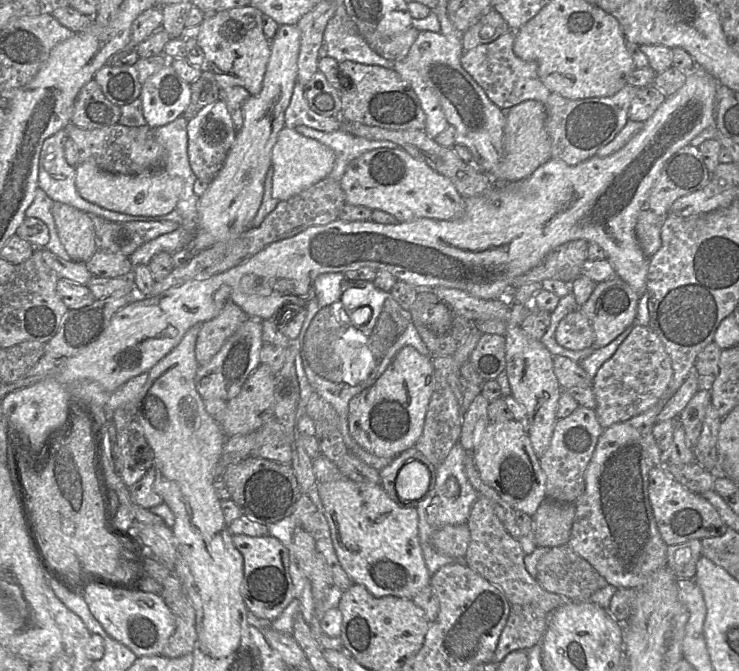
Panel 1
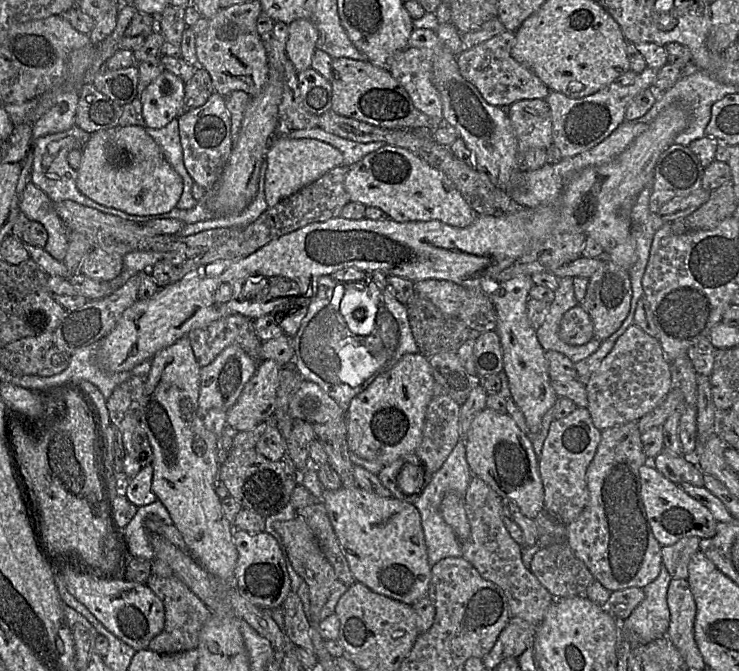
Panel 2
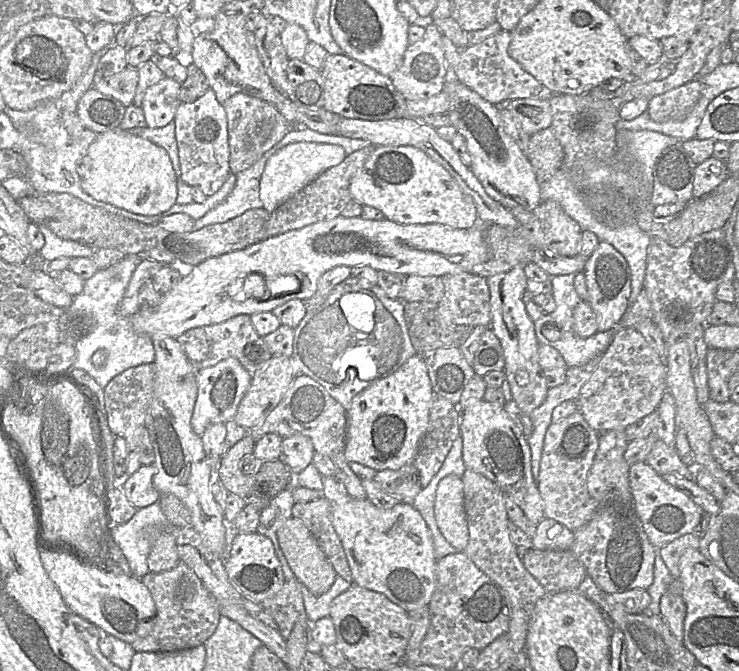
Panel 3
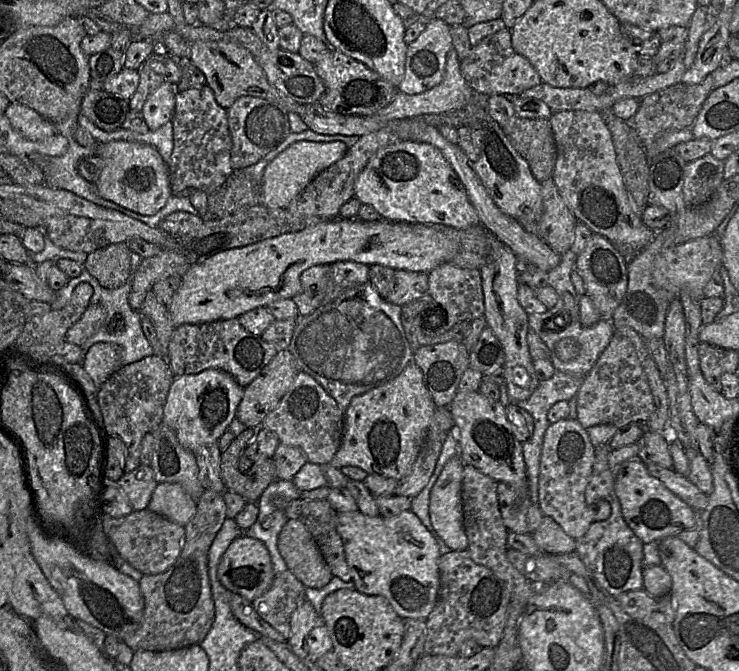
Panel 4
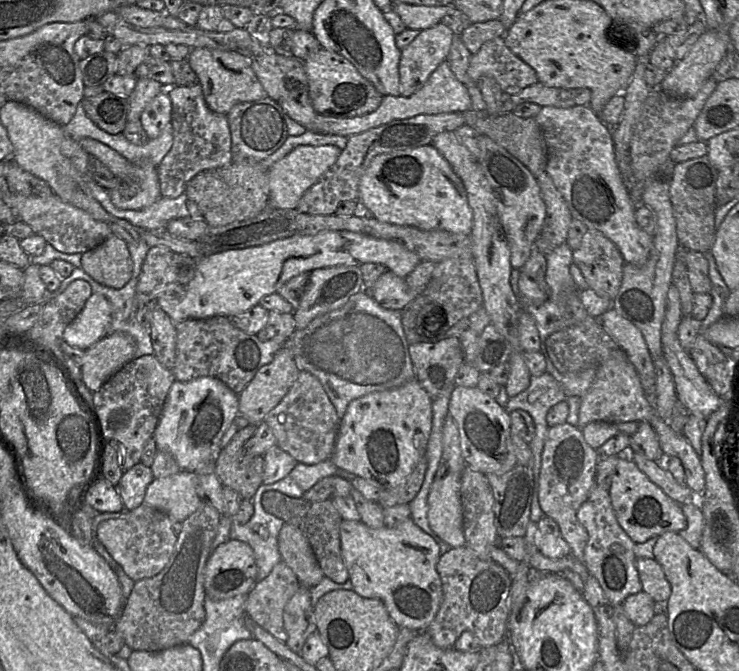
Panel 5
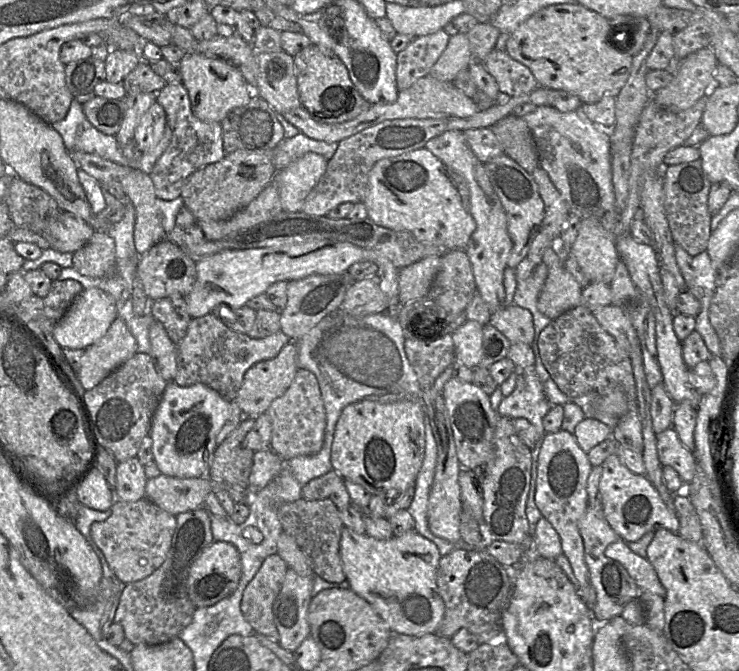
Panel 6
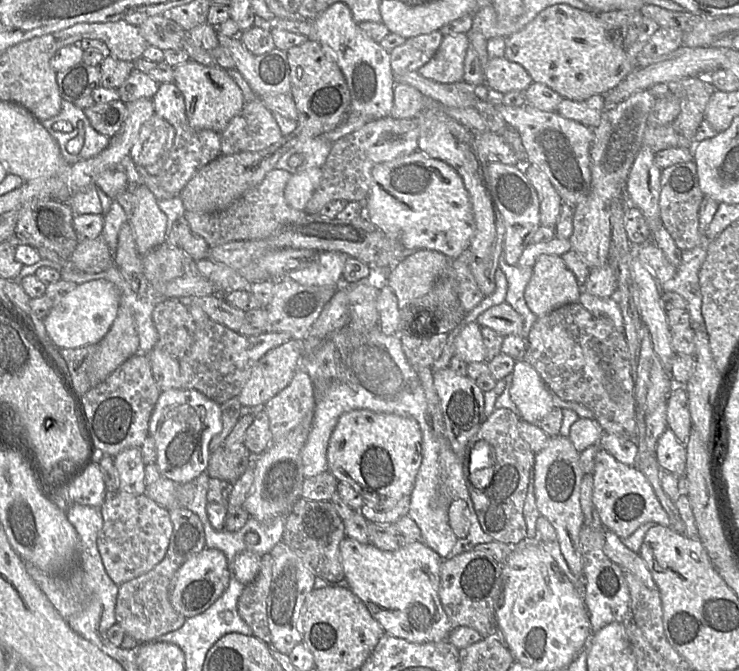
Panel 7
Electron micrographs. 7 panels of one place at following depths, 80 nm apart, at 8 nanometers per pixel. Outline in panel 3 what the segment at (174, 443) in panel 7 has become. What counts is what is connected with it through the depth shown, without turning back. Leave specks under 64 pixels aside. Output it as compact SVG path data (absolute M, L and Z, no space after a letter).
M233 357L197 371L198 393L191 418L193 431L202 436L210 424L226 423L229 420L233 420L238 405L250 385L251 378L252 375Z

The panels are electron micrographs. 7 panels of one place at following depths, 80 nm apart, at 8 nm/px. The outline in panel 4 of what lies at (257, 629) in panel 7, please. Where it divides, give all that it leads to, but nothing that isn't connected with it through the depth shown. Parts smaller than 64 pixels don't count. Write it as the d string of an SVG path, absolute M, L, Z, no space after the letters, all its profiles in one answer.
M288 569L276 574L271 587L252 601L260 617L275 628L283 638L290 638L292 613L304 602L305 586Z

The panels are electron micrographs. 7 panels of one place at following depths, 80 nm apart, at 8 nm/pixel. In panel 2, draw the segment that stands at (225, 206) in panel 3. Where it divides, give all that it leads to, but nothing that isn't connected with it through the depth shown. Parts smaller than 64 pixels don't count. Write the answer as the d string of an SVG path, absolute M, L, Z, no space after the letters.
M266 159L260 169L258 192L254 200L238 214L218 215L214 218L185 224L177 235L185 237L213 228L244 228L253 223L268 209L264 193L265 173L267 169Z

